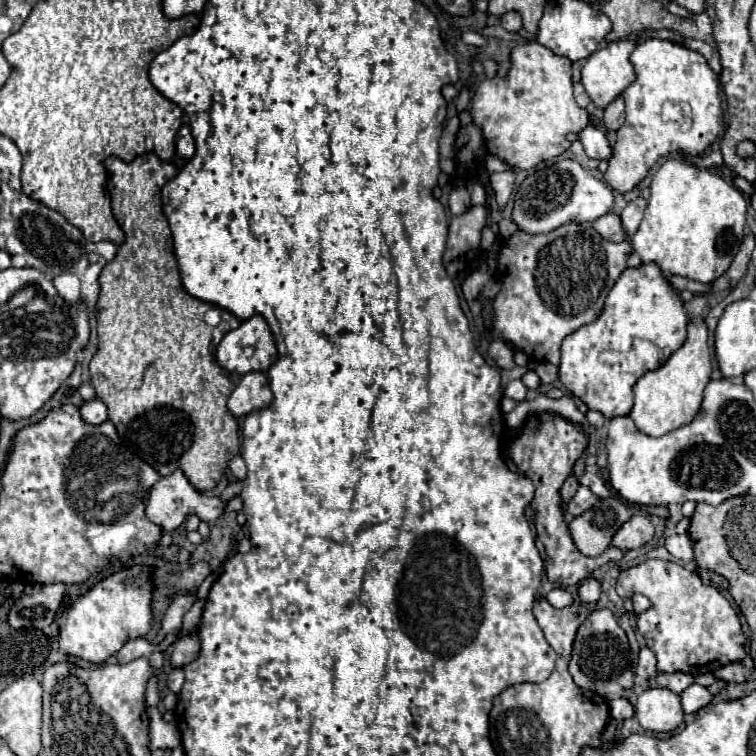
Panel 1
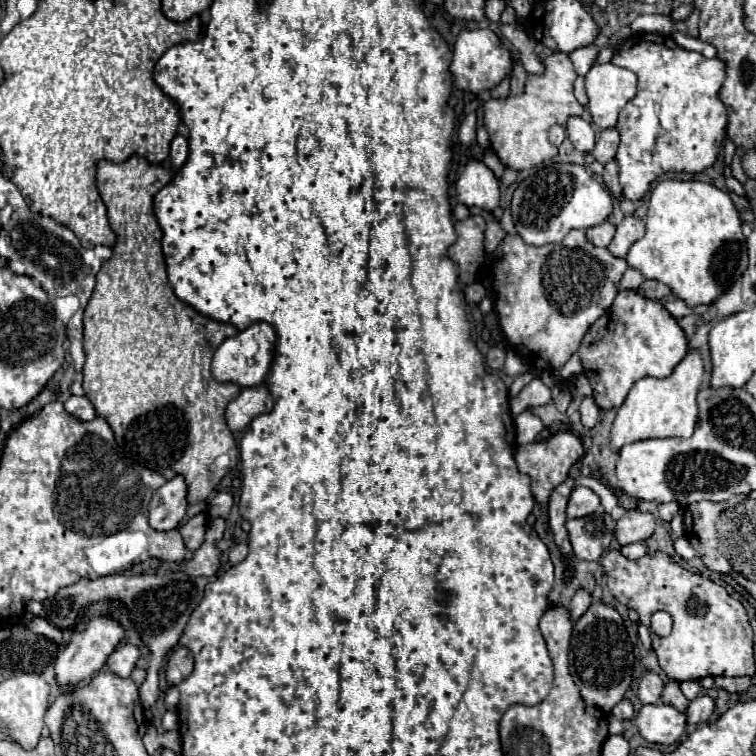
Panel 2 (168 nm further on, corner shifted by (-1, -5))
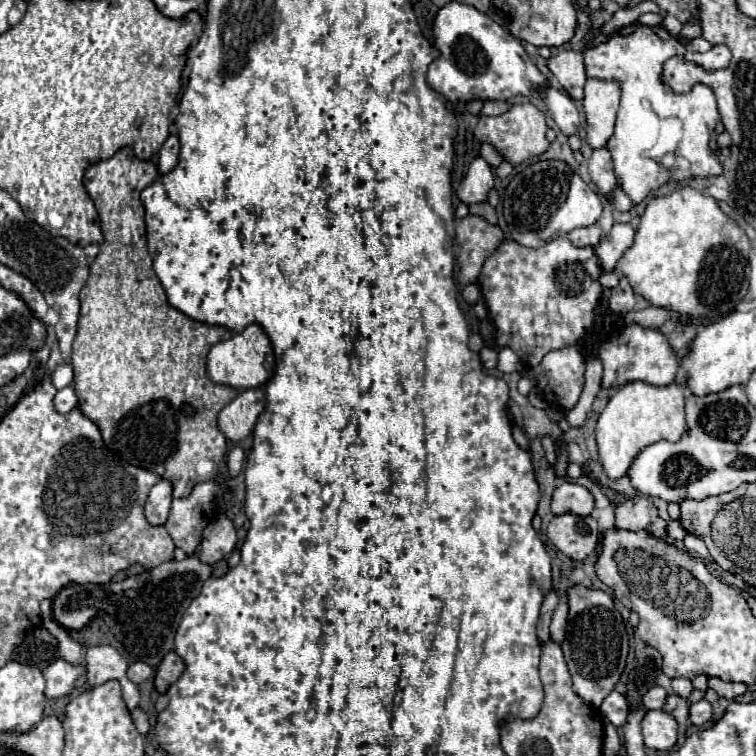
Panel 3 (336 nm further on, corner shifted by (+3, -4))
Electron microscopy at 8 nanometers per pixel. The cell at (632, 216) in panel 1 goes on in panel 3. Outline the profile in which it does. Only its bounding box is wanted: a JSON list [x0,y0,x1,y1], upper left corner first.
[594,224,634,272]

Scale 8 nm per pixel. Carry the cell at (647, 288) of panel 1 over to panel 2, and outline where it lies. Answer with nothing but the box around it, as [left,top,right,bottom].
[576,289,688,409]

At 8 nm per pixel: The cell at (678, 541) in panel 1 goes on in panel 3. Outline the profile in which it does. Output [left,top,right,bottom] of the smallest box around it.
[684,534,708,558]

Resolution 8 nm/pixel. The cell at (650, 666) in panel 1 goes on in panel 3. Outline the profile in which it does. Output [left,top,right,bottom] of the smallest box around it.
[644,686,666,710]

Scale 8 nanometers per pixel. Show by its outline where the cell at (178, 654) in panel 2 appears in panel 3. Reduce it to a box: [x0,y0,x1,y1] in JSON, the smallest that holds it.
[154,652,184,694]

